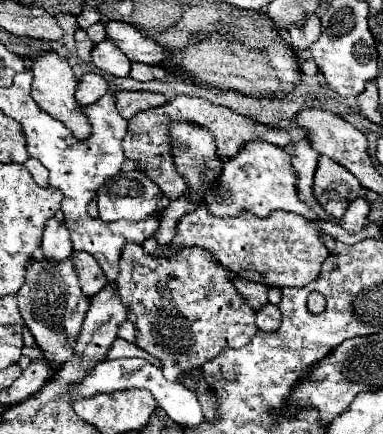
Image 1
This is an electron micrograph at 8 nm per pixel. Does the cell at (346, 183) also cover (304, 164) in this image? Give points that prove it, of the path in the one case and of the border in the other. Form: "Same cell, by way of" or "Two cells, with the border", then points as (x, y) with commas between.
Two cells, with the border (320, 156), (314, 174), (313, 193), (331, 219)

